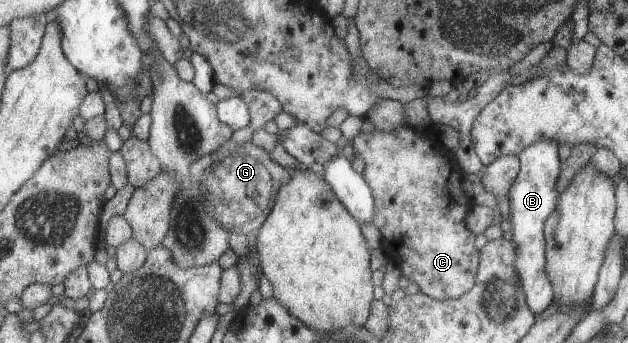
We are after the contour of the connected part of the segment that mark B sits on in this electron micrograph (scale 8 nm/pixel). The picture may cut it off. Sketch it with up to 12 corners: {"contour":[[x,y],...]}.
{"contour":[[557,142],[519,155],[508,193],[526,304],[554,301],[546,221],[561,197]]}

